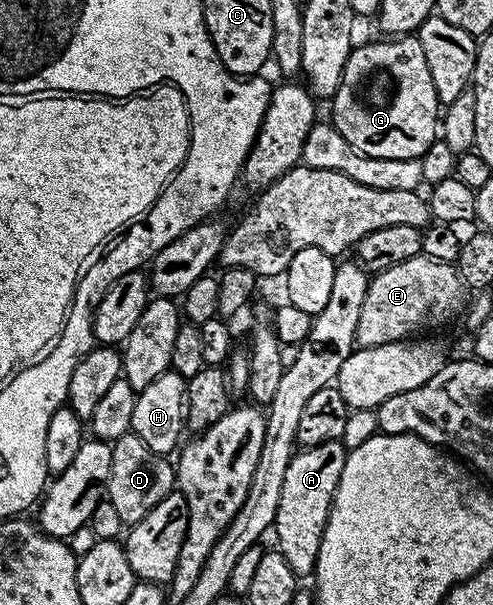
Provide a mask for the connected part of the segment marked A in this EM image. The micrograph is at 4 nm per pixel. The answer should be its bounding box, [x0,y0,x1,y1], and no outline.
[275,441,348,576]

